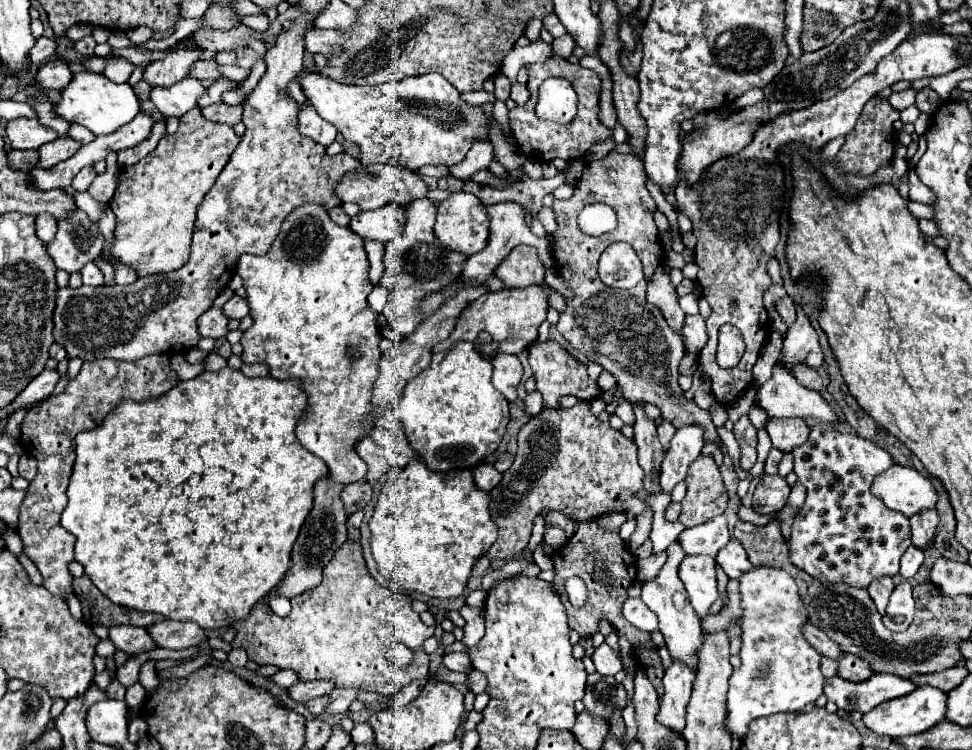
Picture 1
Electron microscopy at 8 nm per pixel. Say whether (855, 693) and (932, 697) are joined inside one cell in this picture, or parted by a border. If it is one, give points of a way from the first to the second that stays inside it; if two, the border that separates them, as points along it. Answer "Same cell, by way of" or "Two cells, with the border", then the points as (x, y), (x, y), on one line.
Two cells, with the border (864, 714), (873, 710), (882, 702), (910, 694), (917, 687)

